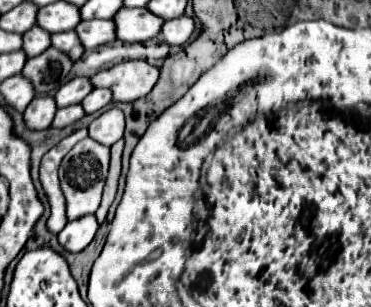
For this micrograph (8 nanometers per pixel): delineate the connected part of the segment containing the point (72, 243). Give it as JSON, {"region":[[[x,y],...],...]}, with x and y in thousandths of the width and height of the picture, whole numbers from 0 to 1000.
{"region":[[[235,697],[224,710],[208,710],[202,723],[181,723],[170,756],[159,762],[159,795],[186,821],[218,821],[245,795],[261,743],[267,730],[256,697]]]}

